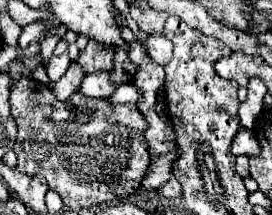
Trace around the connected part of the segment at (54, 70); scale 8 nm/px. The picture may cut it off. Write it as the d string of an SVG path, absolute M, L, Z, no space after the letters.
M60 40L56 50L54 50L54 54L50 56L50 60L46 64L46 76L50 78L50 82L60 80L64 76L64 72L68 70L68 66L70 66L70 58L68 58L68 50L66 48L68 48L68 42Z

